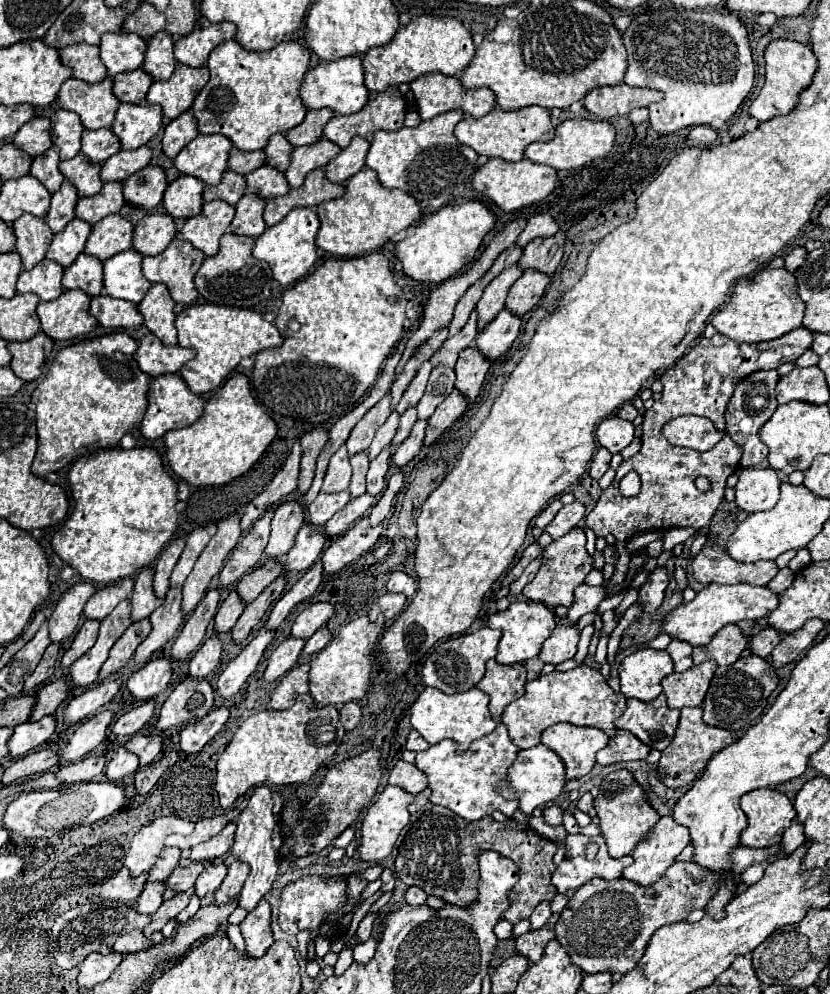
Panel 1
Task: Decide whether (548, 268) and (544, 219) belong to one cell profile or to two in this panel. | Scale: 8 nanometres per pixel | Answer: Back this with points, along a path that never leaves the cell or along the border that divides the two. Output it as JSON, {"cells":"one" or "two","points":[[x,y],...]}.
{"cells":"two","points":[[523,249],[529,242],[537,238],[550,238],[556,236],[556,233],[559,232]]}

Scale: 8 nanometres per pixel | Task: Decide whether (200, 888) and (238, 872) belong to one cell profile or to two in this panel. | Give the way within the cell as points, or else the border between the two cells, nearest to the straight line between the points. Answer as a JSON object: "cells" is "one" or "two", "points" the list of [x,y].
{"cells":"two","points":[[214,895],[214,893],[219,889],[219,886],[221,886],[221,884],[223,883],[225,876],[228,874],[227,866]]}

